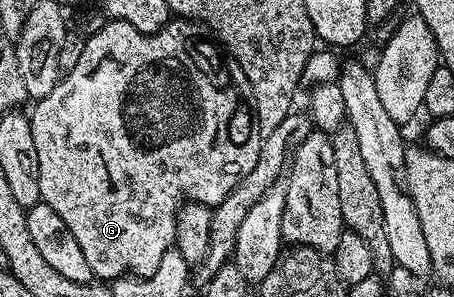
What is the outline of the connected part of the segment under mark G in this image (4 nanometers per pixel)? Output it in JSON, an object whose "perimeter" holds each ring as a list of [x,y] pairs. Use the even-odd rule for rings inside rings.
{"perimeter":[[[172,17],[160,31],[152,35],[141,33],[137,29],[133,29],[133,25],[129,25],[120,19],[107,21],[99,32],[86,36],[83,52],[81,58],[77,61],[77,65],[73,65],[73,69],[60,78],[59,83],[53,89],[53,93],[49,93],[45,98],[38,100],[32,106],[35,108],[29,111],[31,128],[33,129],[33,145],[37,149],[37,177],[41,185],[39,198],[49,205],[49,209],[54,209],[61,216],[61,221],[65,221],[65,225],[69,225],[69,233],[73,233],[77,245],[81,245],[81,250],[89,261],[91,274],[96,280],[110,281],[128,273],[144,277],[154,273],[157,265],[161,265],[161,257],[166,251],[172,250],[173,244],[176,242],[176,215],[184,200],[190,201],[192,204],[203,204],[213,209],[221,201],[225,201],[225,197],[229,197],[231,190],[243,180],[245,173],[249,173],[249,169],[253,169],[253,165],[257,165],[261,135],[257,130],[254,114],[247,119],[247,133],[237,129],[239,119],[235,121],[235,127],[233,127],[235,143],[219,143],[221,133],[217,133],[217,143],[213,143],[215,133],[207,127],[197,127],[197,117],[191,117],[191,115],[195,115],[191,111],[195,111],[195,107],[201,105],[199,101],[207,93],[207,87],[211,83],[215,83],[215,85],[221,83],[219,77],[217,79],[213,77],[211,67],[199,71],[199,69],[193,69],[187,61],[179,61],[179,55],[181,55],[179,43],[185,35],[189,35],[187,31],[191,31],[189,27],[192,25],[197,33],[205,30],[203,24],[194,19],[178,17]]]}

